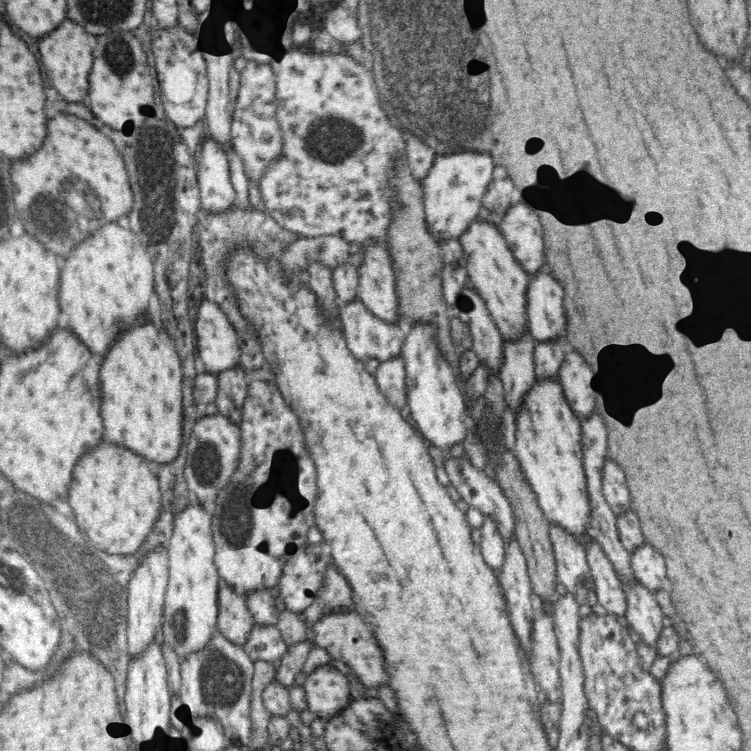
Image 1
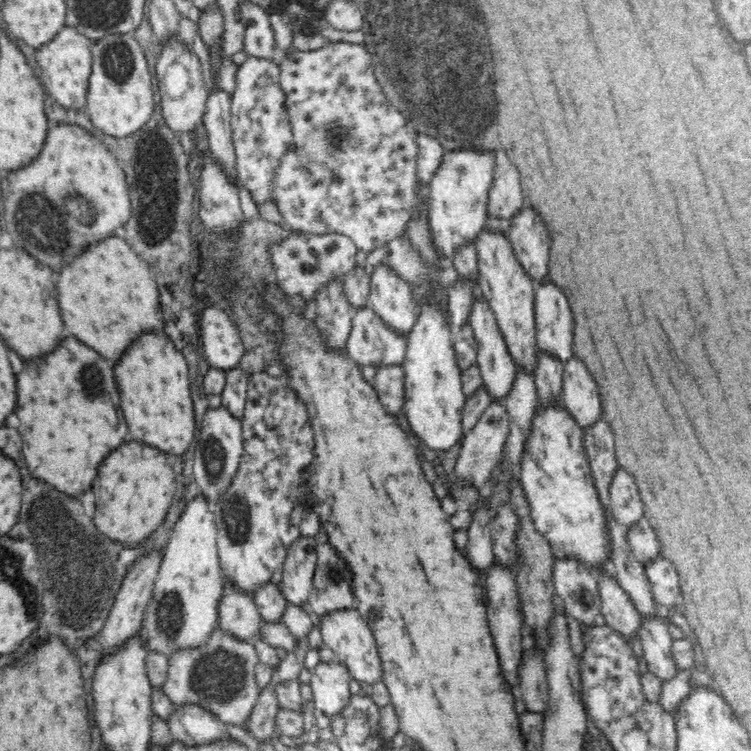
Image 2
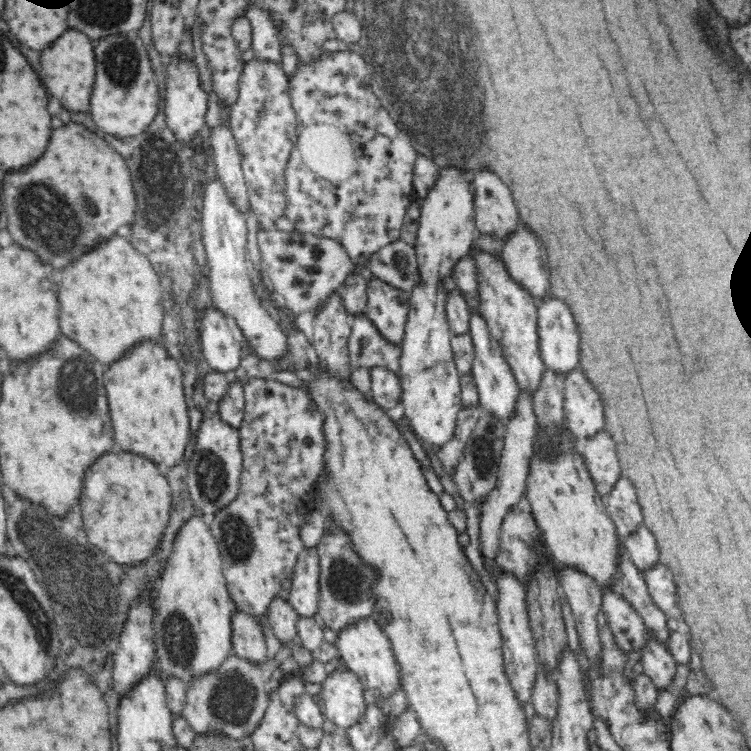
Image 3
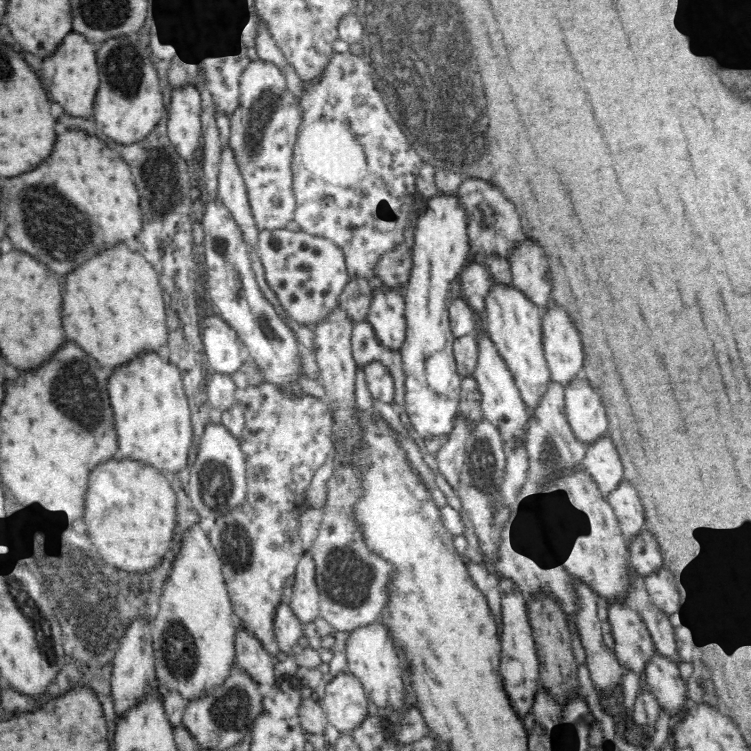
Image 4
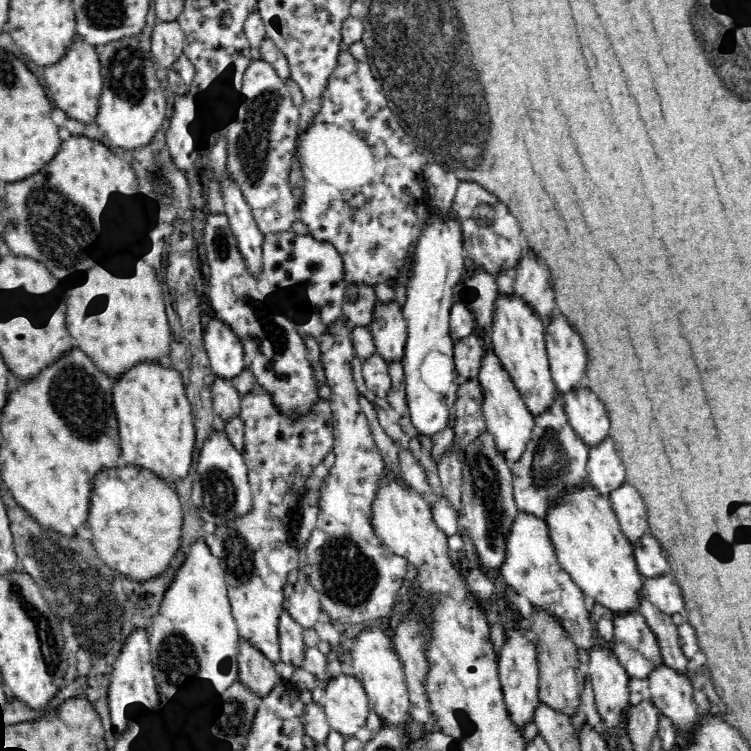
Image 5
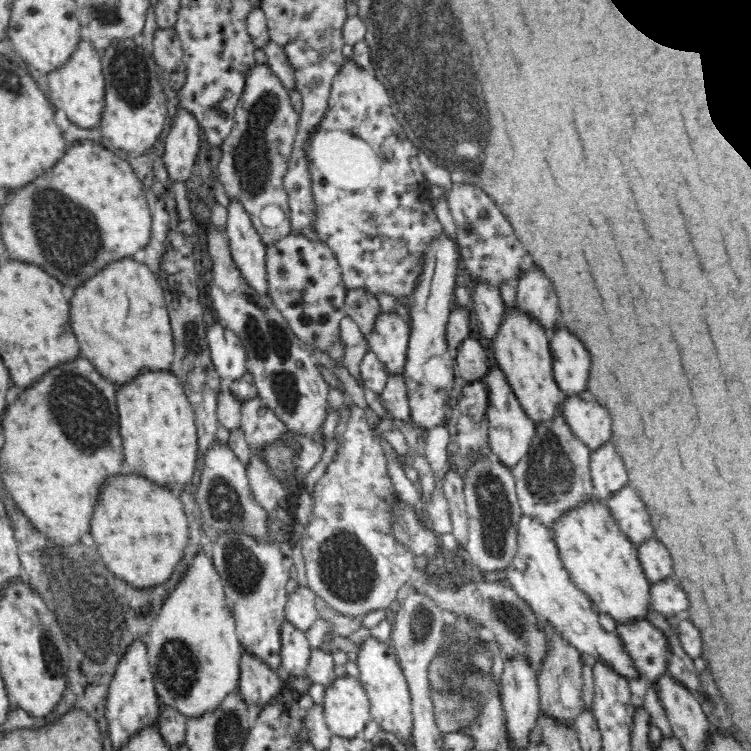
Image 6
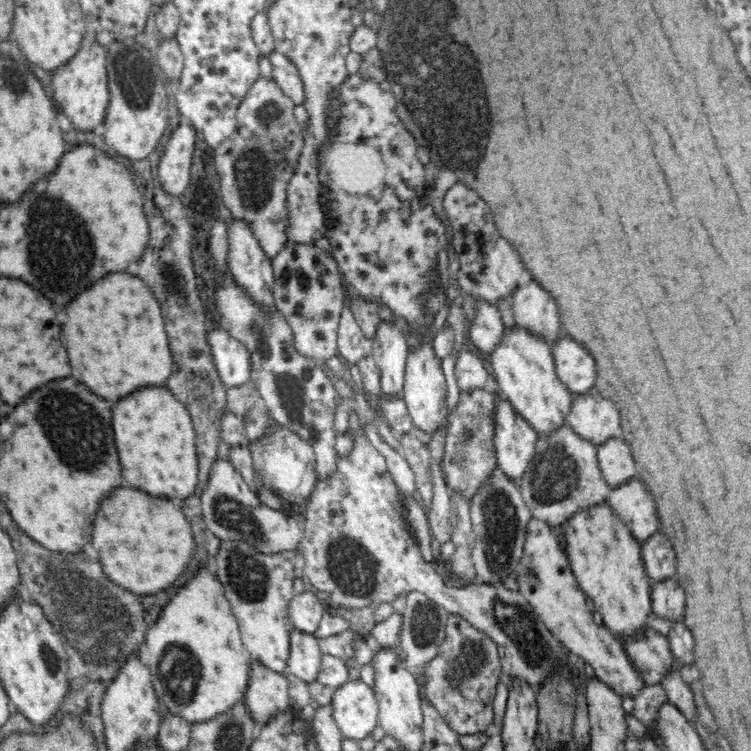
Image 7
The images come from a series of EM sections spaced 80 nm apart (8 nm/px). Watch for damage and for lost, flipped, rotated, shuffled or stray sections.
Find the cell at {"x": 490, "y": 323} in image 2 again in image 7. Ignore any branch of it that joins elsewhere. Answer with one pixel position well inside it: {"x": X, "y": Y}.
{"x": 516, "y": 443}

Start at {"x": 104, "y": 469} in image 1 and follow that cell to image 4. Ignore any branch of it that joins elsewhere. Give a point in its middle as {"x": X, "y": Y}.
{"x": 131, "y": 513}

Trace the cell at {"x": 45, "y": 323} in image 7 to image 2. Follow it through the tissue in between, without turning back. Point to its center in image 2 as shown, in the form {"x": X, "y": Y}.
{"x": 16, "y": 292}

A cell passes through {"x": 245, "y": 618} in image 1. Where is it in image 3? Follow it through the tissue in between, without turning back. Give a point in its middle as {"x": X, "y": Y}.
{"x": 248, "y": 643}

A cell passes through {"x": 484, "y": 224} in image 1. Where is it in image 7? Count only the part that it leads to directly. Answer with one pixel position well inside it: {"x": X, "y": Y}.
{"x": 523, "y": 364}

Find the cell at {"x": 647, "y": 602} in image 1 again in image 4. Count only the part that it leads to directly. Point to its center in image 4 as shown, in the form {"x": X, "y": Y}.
{"x": 672, "y": 693}

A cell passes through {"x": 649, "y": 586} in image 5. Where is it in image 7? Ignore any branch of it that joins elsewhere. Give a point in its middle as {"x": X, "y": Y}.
{"x": 667, "y": 600}

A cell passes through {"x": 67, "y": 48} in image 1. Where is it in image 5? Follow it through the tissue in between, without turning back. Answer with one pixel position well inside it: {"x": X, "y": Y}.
{"x": 77, "y": 84}

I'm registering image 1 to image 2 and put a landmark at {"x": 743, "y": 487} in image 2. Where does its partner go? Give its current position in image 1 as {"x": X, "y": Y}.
{"x": 731, "y": 486}

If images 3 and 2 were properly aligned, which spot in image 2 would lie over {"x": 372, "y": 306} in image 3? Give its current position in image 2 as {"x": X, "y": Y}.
{"x": 377, "y": 302}

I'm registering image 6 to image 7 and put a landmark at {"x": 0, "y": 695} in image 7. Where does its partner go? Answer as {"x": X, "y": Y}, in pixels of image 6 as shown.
{"x": 2, "y": 698}

